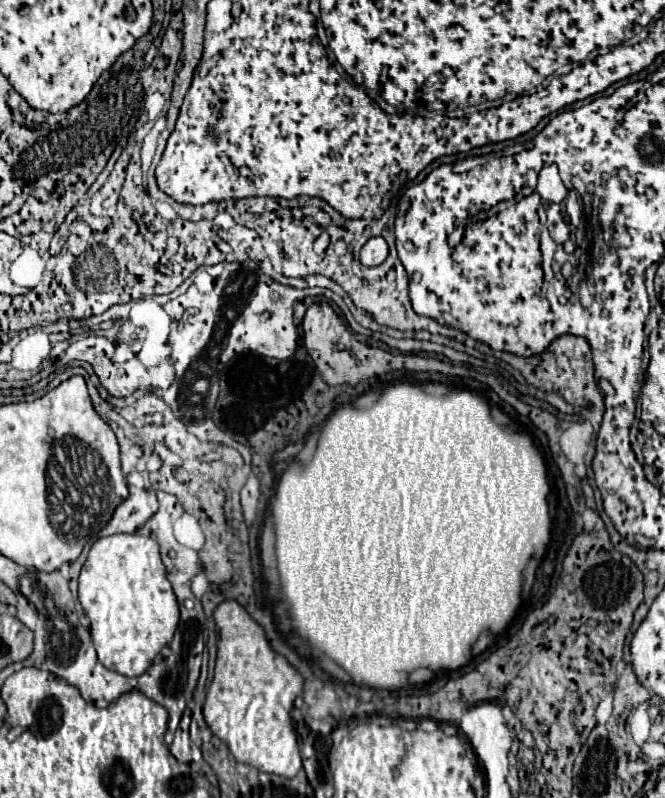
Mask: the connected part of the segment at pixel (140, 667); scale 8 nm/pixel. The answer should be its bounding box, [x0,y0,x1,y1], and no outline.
[79,532,179,676]

